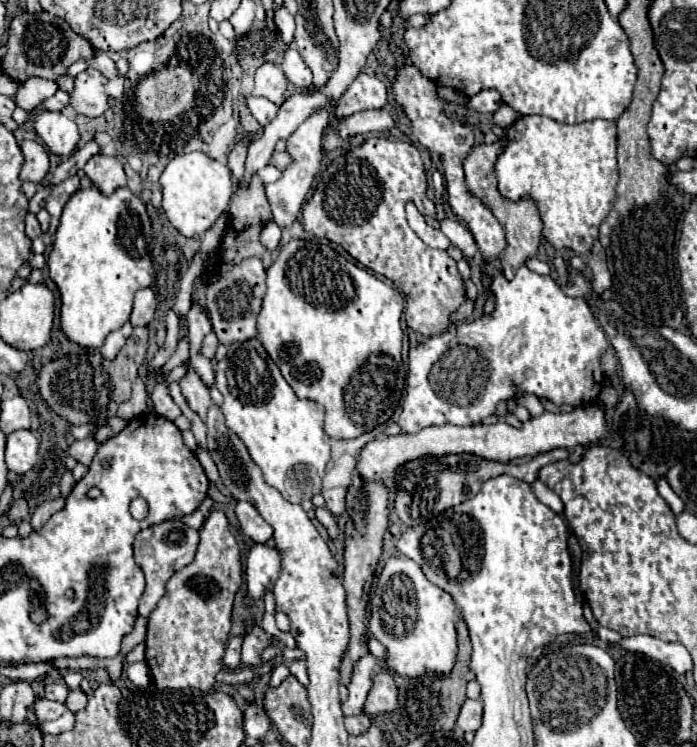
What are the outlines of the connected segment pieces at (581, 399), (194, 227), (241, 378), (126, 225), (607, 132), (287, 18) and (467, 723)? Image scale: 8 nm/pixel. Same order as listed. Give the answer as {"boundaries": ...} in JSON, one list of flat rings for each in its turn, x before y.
{"boundaries":[[[522,265,514,279,512,281,506,281,504,275,494,275,494,283,492,283,492,293,496,295,496,309,492,315,484,315,482,319,478,321,472,321,472,323,464,323,462,327,456,327,456,331,452,333,442,333,442,335,434,335,430,337,428,341,424,343,418,343,416,347,410,349,410,359,408,359,408,385,406,385,406,396,404,397,404,403,402,405,402,413,400,415,400,427,402,427,402,433,416,433,424,427,430,427,430,425,446,425,446,423,452,423,452,425,474,425,474,423,480,423,484,417,492,415,496,411,496,405,504,399,512,399,516,397,516,391,522,391,522,393,532,393,532,395,538,395,538,397,546,397,550,399,554,405,572,405,572,407,578,407,578,405,586,405,590,401,594,401,600,393,600,381,602,381,602,371,600,371,600,355,604,351,608,351,608,339,606,339,606,333,604,329,598,325,598,321,594,319,592,315,592,309,588,307,588,303,584,299,578,299,578,297,568,297,562,293,562,289,556,285,556,281,552,277,542,277,542,275,536,275,532,273,526,265]],[[192,151,174,157,160,175,162,185,162,209,170,223,186,237,202,235,224,213,232,197,230,169,216,159,210,159,202,151]],[[260,339,228,345,226,357,216,365,216,387,224,395,226,427,246,443,266,481,294,503,320,493,320,481,330,459,330,445,322,427,324,409,316,401,296,397]],[[96,187,78,191,66,203,60,225,56,229,54,245,48,255,48,275,60,291,60,329,68,341,86,347,102,347,108,333,120,329,132,311,132,299,138,289,152,283,152,249,154,233,144,203,128,187,116,189,110,197,98,193]],[[544,115,518,117,504,133,504,149,496,161,498,191,508,201,520,201,530,197,542,217,544,237,554,249,568,247,576,253,588,253,598,239,598,227,610,213,616,199,618,167,616,167,616,123,594,119,584,123,566,125]],[[280,7,280,9,276,9,276,13,274,13,274,21,276,21,276,27,278,27,278,33,280,33,282,41,284,41,286,45,290,45,292,39,294,39,294,27,296,27,294,17,288,13,286,7]],[[466,699,460,715,458,715,458,723,456,723,462,731,476,731,482,725,482,701,474,701,474,699]]]}

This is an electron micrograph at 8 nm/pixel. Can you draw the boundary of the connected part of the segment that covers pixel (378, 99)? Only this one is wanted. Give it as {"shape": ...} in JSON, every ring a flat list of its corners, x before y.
{"shape":[[360,73,348,91,340,97,334,115,348,117,350,113,364,111,364,109,382,109,388,103,388,89,386,85,366,73]]}

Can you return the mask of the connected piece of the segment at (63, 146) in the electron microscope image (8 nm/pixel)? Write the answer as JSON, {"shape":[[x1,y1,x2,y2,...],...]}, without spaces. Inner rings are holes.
{"shape":[[40,111,34,115,32,125,54,155,68,157,76,151,76,143,80,141,78,127,62,111]]}

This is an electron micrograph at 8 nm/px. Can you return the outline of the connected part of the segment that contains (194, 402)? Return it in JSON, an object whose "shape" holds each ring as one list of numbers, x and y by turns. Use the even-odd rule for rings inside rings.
{"shape":[[190,369,190,373,180,381,180,387,182,387,182,395,186,397,190,409,196,411,202,421,206,421,206,411,212,407,212,399,210,399,208,387,200,381,194,369]]}

